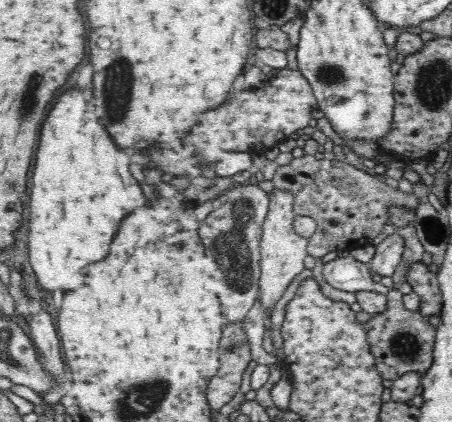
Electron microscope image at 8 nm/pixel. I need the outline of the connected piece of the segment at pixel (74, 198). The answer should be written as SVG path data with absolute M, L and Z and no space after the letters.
M65 90L63 94L59 94L59 98L55 98L55 106L51 108L51 114L47 114L47 118L43 122L41 136L39 136L39 146L35 152L35 168L33 168L33 176L31 176L33 186L31 186L31 202L29 202L29 262L37 274L37 278L35 278L35 274L33 275L34 281L39 280L36 283L47 292L53 293L60 290L64 293L71 288L79 288L83 284L83 268L87 264L93 264L107 256L107 248L109 248L109 242L113 240L119 220L125 218L129 212L133 212L133 208L141 208L147 204L147 200L139 188L139 182L129 172L129 154L125 150L119 150L119 146L115 146L113 138L107 134L107 130L99 122L99 116L95 114L95 110L97 110L97 106L95 106L93 90Z

